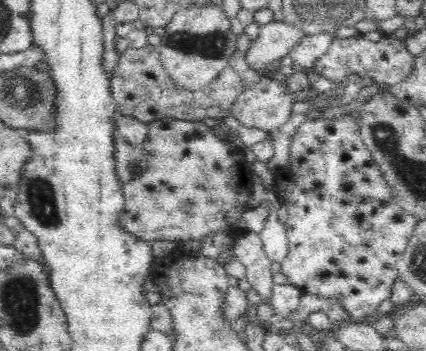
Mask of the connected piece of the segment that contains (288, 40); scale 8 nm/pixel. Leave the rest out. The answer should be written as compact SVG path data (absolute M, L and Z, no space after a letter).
M286 20L270 21L261 25L258 36L251 41L245 52L247 65L260 73L266 65L289 55L289 50L306 36L298 24L288 24Z

